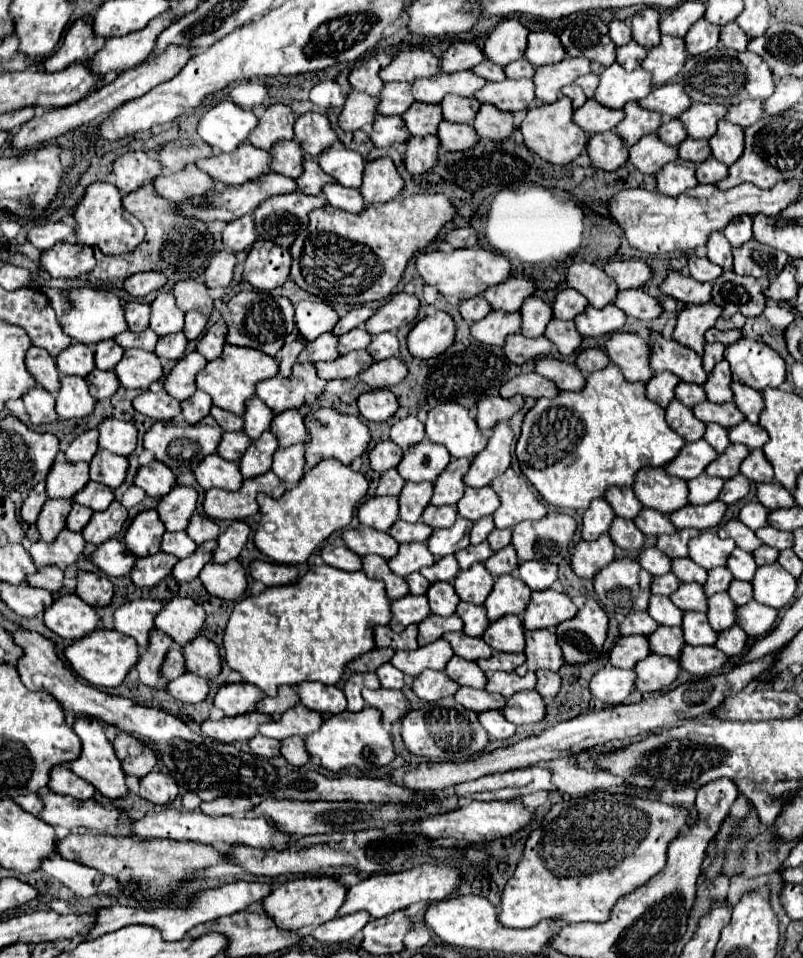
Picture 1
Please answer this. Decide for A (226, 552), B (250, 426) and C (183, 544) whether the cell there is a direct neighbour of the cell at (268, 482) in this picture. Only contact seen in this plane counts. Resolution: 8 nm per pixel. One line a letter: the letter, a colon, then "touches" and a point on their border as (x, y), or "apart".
A: touches (235, 520)
B: apart
C: apart

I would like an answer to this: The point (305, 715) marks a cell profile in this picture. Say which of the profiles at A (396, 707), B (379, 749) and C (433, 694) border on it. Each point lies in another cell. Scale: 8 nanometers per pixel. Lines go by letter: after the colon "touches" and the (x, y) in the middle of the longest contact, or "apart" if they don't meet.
A: apart
B: touches (317, 729)
C: apart

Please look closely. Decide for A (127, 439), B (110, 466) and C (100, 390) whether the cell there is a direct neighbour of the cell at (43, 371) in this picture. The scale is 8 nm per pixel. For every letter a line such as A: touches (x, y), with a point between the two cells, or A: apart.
A: apart
B: apart
C: apart

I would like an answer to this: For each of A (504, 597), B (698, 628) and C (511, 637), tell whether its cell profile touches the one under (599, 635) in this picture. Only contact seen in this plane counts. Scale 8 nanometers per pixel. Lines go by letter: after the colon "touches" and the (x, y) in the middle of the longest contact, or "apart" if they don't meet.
A: apart
B: apart
C: apart

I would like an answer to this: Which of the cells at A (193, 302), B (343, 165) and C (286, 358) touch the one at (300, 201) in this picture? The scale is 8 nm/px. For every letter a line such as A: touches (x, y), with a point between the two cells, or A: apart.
A: apart
B: apart
C: apart

